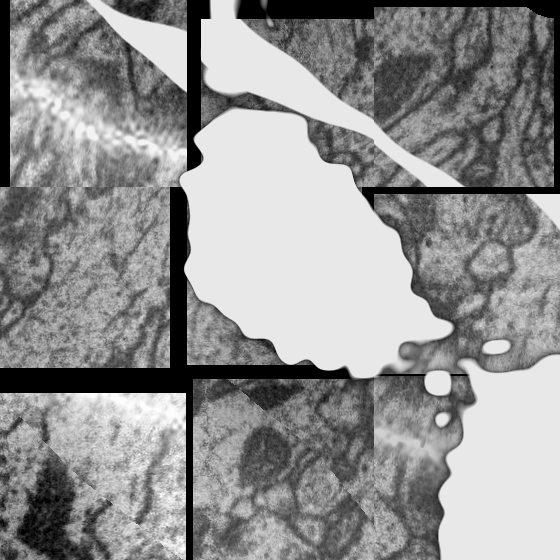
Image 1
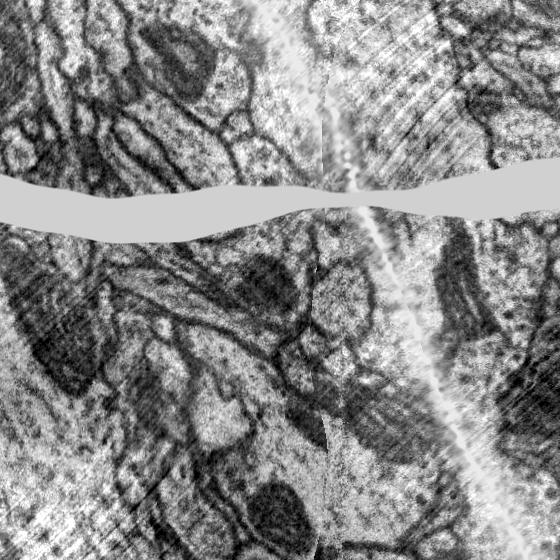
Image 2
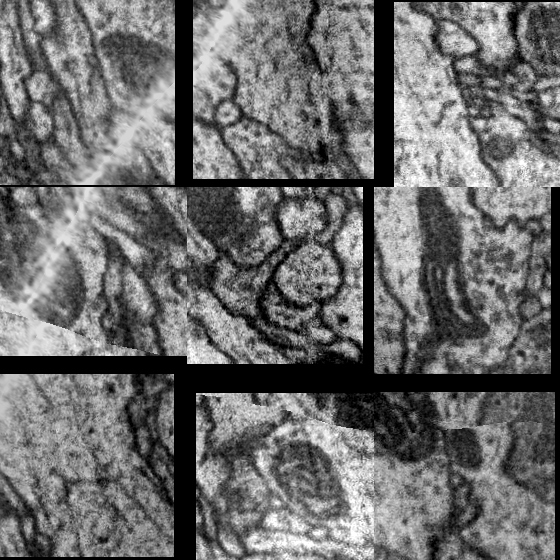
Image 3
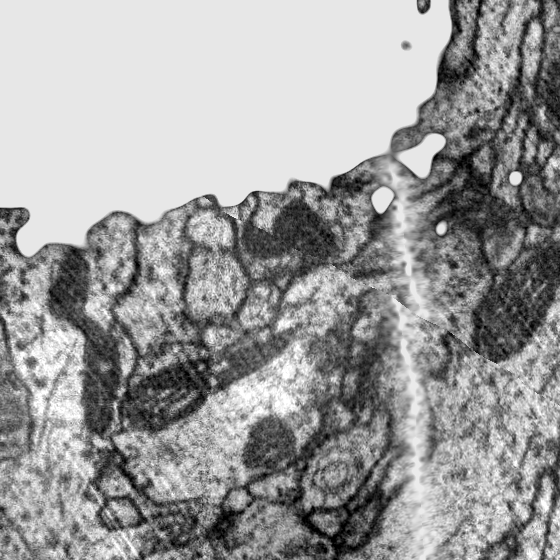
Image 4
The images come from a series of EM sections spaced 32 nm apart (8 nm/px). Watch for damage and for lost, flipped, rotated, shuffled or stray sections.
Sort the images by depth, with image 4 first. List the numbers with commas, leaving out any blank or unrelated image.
4, 1, 2, 3

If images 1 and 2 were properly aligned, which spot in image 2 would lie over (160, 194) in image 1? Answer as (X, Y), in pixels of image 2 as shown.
(7, 396)

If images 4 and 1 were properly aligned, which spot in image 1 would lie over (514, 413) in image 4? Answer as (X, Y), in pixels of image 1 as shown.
(128, 258)

